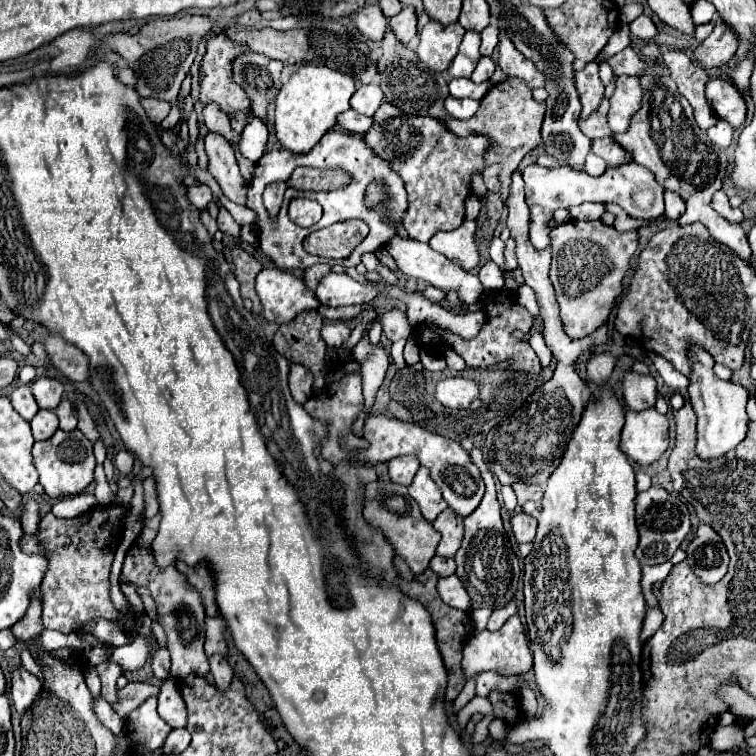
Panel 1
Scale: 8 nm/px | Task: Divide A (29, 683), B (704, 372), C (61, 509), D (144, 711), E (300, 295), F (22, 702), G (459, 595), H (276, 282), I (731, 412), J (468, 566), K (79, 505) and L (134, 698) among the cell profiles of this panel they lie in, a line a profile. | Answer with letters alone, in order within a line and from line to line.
A F
B I
C K
D
E H
G
J
L

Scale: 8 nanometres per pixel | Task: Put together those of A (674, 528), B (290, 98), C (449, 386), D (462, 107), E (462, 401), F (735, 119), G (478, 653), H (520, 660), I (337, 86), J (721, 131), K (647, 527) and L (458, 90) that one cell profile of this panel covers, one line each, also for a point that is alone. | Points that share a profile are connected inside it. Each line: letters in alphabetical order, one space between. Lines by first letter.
A K
B I
C E
D
F
G H
J
L

